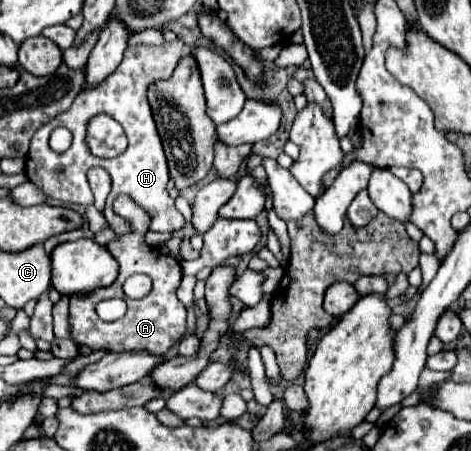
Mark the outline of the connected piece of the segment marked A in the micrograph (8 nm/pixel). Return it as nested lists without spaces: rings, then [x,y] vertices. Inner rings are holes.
[[[119,194],[113,202],[113,210],[131,220],[131,224],[135,226],[133,234],[127,236],[119,236],[119,240],[111,242],[107,248],[113,254],[113,258],[119,262],[119,276],[117,280],[103,290],[95,290],[95,294],[89,294],[87,298],[71,298],[71,306],[69,306],[69,320],[71,320],[71,330],[73,330],[73,340],[77,344],[85,344],[91,350],[107,350],[107,352],[149,352],[149,354],[157,354],[157,356],[165,356],[167,352],[173,350],[173,346],[185,336],[187,332],[187,310],[185,306],[177,300],[175,290],[181,282],[181,266],[173,256],[163,254],[159,248],[147,246],[143,242],[145,232],[149,230],[151,224],[151,216],[147,214],[145,208],[141,208],[133,198]],[[127,270],[139,270],[147,276],[151,276],[153,280],[153,290],[141,298],[141,300],[133,300],[127,298],[123,292],[123,282],[135,274],[135,272],[127,272]],[[107,298],[121,298],[127,302],[127,314],[117,320],[117,322],[103,322],[97,314],[95,314],[95,306],[101,300]]]

